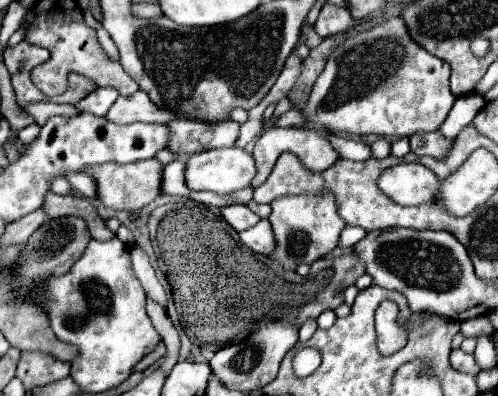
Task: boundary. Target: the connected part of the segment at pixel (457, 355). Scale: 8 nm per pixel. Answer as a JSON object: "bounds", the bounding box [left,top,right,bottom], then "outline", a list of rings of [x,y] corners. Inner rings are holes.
{"bounds":[451,350,479,374],"outline":[[[453,350],[451,352],[451,366],[459,372],[469,372],[469,374],[479,374],[479,364],[475,362],[473,354],[465,354],[463,350]]]}

